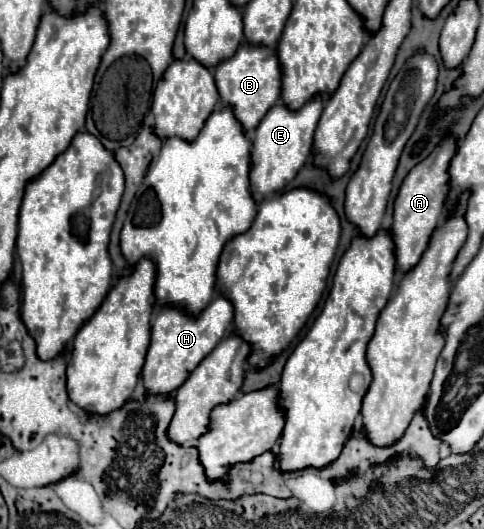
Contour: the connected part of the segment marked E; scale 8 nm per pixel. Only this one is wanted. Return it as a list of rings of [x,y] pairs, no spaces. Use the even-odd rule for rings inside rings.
[[[317,96],[295,112],[291,112],[283,104],[277,104],[259,122],[259,126],[253,132],[251,172],[249,172],[251,194],[255,202],[261,202],[265,196],[283,190],[297,176],[299,168],[305,164],[305,160],[311,154],[313,134],[321,118],[321,112],[323,112],[323,98]]]

